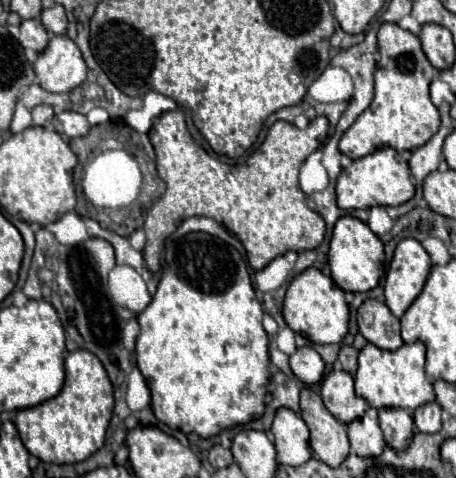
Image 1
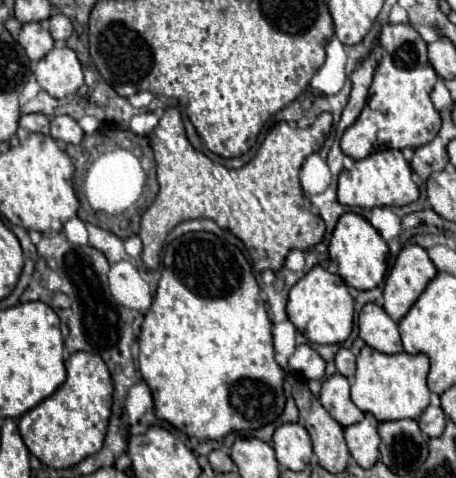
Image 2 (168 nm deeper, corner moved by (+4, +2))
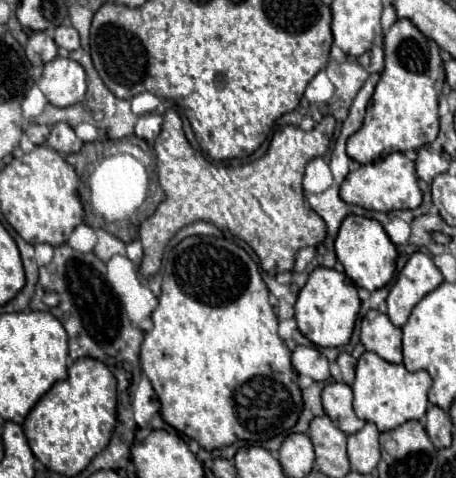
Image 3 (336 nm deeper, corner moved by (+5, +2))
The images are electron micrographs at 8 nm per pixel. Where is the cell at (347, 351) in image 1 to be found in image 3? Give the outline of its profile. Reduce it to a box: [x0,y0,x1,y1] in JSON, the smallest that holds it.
[337,352,357,386]

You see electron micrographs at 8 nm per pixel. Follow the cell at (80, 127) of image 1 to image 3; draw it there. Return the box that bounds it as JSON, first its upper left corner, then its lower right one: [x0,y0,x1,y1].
[47,122,83,154]

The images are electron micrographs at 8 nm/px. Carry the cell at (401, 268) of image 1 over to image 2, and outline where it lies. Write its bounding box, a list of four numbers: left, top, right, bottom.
[384,246,436,322]

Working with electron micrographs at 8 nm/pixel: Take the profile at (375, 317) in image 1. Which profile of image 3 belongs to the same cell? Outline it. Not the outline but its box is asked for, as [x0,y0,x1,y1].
[361,310,401,364]

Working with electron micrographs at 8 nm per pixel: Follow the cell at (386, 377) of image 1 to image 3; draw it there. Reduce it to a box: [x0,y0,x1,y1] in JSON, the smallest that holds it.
[353,352,431,432]

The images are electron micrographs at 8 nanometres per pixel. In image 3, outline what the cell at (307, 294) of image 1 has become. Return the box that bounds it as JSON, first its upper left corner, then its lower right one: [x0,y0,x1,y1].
[295,266,361,346]

